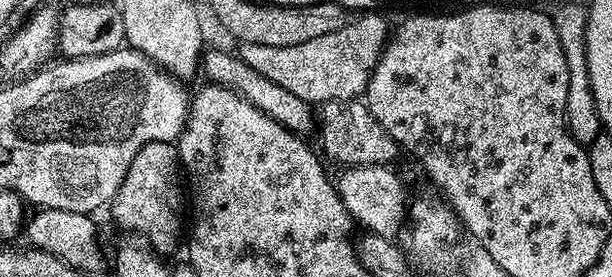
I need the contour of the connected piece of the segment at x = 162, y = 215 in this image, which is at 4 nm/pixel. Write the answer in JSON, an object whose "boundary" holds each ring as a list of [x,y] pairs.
{"boundary":[[[151,142],[150,145],[143,146],[138,156],[134,157],[110,204],[113,219],[128,231],[140,235],[150,233],[149,246],[162,257],[168,257],[168,254],[175,251],[179,241],[181,244],[184,233],[182,193],[178,181],[181,169],[179,152],[173,142]]]}

